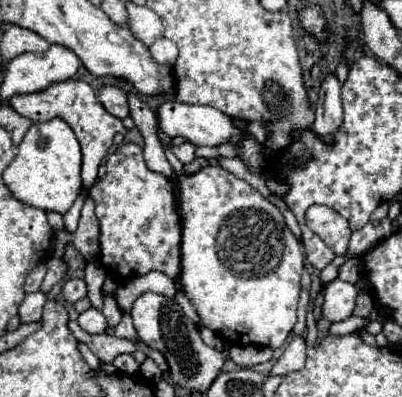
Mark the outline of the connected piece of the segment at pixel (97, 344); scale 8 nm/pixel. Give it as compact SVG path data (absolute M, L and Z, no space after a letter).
M69 320L69 330L73 332L73 336L75 336L77 340L85 342L85 344L91 348L91 352L93 352L99 360L109 360L109 362L113 362L115 356L119 356L119 354L133 354L133 352L141 350L141 352L145 352L145 356L149 356L151 360L155 360L157 366L159 366L165 374L169 374L165 356L163 356L159 350L153 350L153 348L149 348L149 346L143 344L143 342L131 342L131 340L117 338L115 334L107 334L107 332L105 332L105 334L97 334L97 336L87 334L85 330L79 328L77 320Z

